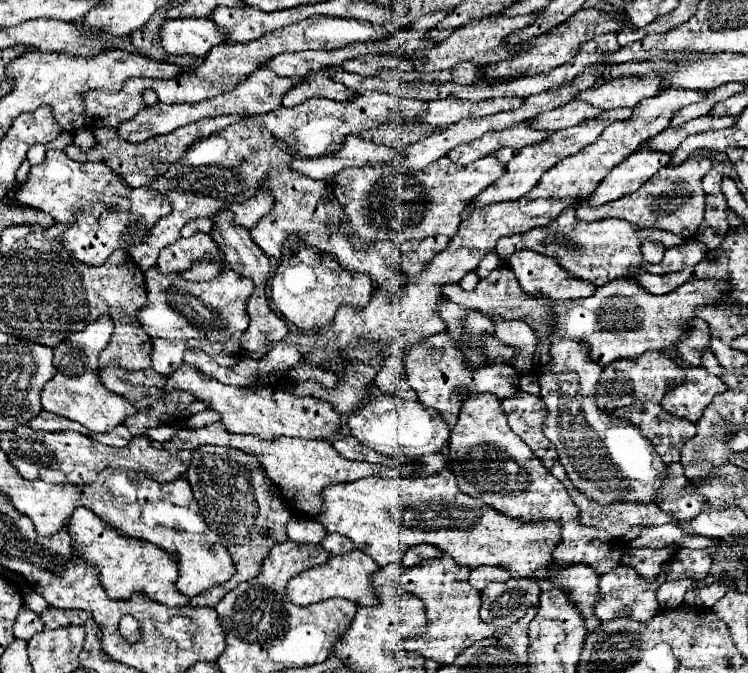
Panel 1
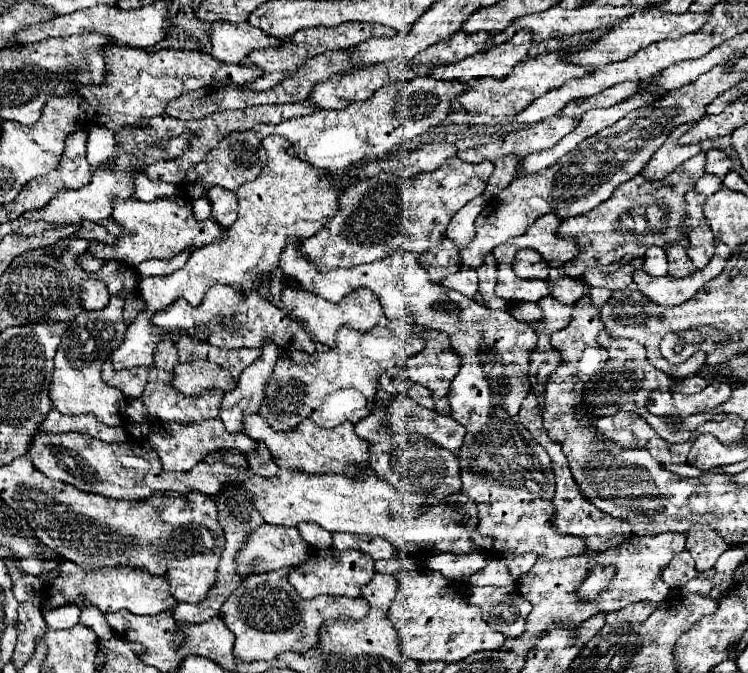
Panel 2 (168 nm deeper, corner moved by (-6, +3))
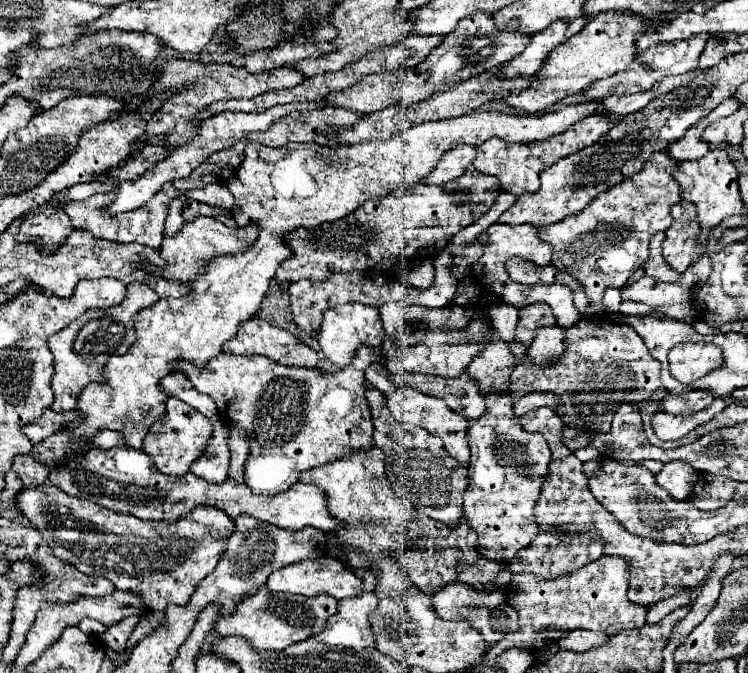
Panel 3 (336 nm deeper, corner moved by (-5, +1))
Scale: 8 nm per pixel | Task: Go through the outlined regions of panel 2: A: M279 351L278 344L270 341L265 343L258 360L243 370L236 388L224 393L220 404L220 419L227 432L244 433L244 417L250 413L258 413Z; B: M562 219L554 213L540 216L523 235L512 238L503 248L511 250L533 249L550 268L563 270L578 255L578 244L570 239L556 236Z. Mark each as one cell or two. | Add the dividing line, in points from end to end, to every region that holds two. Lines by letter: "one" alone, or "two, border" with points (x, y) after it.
A: one
B: one

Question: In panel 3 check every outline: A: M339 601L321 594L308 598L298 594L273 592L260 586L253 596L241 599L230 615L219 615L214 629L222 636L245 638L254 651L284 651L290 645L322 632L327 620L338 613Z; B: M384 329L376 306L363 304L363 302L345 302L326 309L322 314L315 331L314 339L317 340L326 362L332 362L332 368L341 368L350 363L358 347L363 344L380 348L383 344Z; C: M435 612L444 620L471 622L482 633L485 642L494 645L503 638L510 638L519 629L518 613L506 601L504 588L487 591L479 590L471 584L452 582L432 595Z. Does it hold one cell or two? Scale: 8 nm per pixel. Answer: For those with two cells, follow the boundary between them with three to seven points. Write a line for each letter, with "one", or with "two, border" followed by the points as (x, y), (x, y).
A: one
B: one
C: one

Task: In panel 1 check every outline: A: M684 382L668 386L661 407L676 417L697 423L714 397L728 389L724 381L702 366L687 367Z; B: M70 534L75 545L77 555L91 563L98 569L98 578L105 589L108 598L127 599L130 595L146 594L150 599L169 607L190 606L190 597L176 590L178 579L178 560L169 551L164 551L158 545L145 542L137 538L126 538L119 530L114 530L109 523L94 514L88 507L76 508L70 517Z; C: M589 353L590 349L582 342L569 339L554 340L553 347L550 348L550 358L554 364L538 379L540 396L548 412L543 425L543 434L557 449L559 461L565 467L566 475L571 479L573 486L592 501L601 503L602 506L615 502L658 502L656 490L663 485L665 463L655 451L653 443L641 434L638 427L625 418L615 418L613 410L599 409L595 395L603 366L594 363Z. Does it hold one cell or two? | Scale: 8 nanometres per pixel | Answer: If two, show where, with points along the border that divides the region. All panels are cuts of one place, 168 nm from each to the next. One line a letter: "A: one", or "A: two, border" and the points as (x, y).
A: one
B: one
C: one

